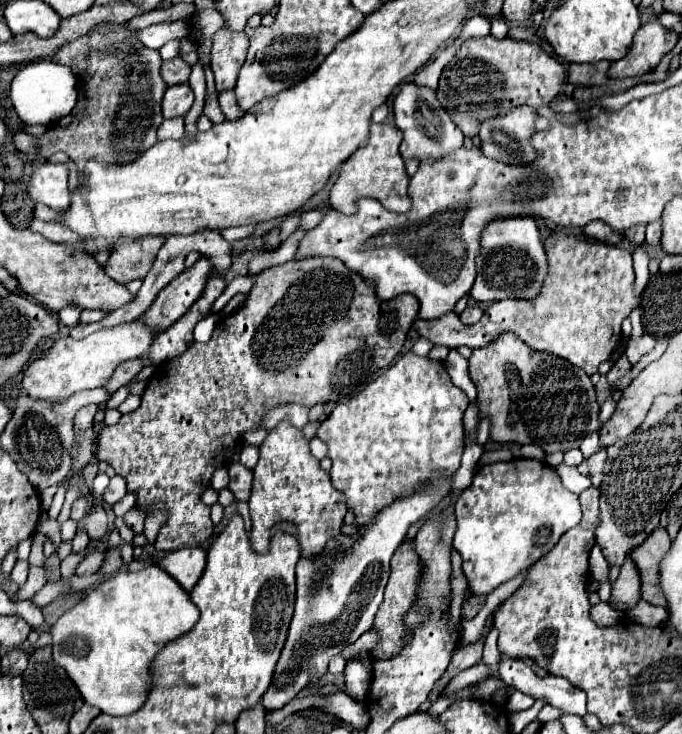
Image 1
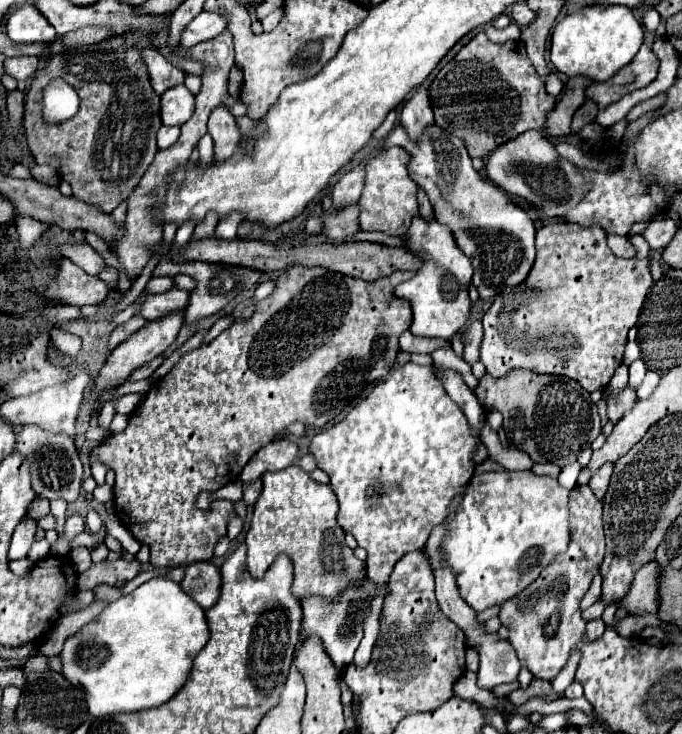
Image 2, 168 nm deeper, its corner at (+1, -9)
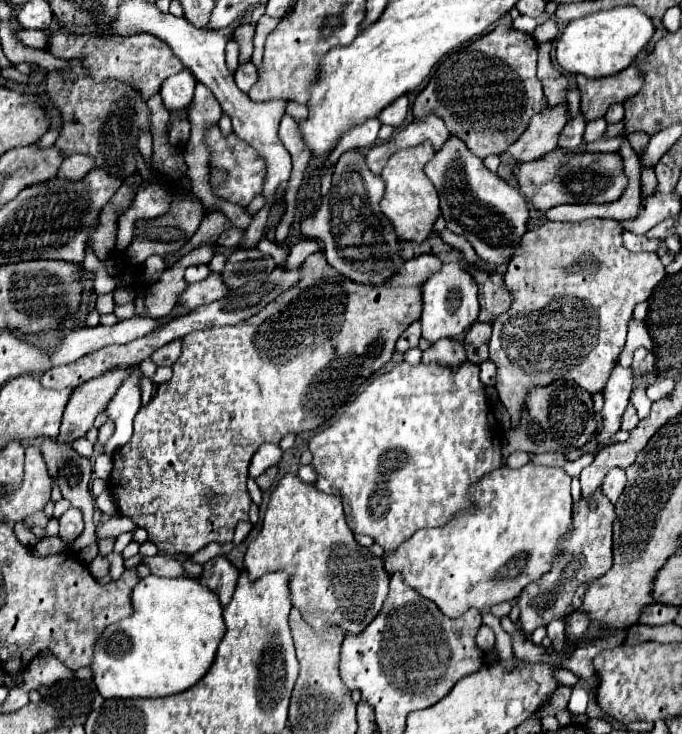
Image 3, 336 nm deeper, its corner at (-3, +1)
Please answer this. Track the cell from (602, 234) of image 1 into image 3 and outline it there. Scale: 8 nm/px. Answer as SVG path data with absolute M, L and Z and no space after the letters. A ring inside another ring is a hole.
M624 232L622 238L624 238L624 246L630 252L656 252L660 246L660 240L648 240L646 236L638 236L632 232Z

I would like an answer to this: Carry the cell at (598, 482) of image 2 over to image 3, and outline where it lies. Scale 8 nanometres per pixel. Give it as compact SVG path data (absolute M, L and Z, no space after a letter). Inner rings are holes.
M612 468L602 484L602 492L608 500L612 500L612 504L618 502L618 496L624 492L626 488L626 472L620 468Z

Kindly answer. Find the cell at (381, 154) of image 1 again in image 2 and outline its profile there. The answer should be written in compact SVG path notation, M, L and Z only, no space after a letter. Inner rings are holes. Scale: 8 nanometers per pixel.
M382 148L370 154L370 158L364 162L364 188L362 196L358 200L360 216L358 224L362 230L376 230L390 236L402 236L410 228L410 222L414 214L418 214L418 202L416 202L416 184L408 176L406 164L410 156L402 148Z

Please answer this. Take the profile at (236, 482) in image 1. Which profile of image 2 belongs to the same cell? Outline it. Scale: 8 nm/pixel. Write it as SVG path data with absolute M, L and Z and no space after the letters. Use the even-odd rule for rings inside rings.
M254 480L250 484L244 484L244 496L242 496L242 500L246 502L246 506L252 506L256 502L260 490L262 490L262 480Z

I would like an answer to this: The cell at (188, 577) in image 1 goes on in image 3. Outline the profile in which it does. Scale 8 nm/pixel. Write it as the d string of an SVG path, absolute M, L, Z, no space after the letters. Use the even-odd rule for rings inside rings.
M216 556L204 564L200 582L206 584L210 590L214 590L220 598L220 604L226 606L232 600L238 576L240 572L224 556Z

